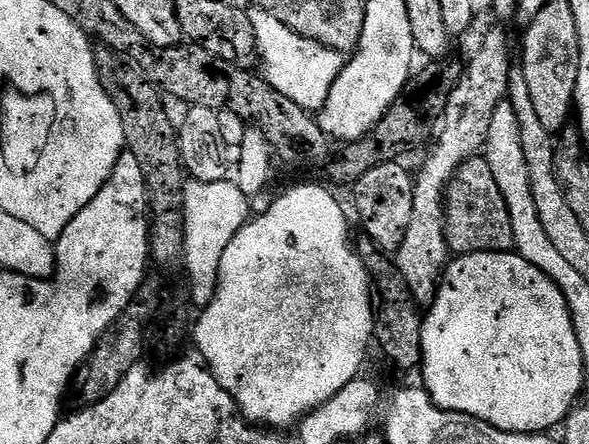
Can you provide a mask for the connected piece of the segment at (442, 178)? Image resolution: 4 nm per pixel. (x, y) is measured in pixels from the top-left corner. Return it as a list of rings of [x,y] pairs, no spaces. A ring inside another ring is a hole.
[[[501,29],[491,30],[482,39],[481,46],[474,51],[473,58],[467,61],[465,74],[447,99],[445,116],[428,150],[429,158],[422,163],[421,170],[416,170],[413,183],[415,208],[411,211],[407,235],[396,251],[395,264],[403,279],[407,279],[409,290],[418,306],[428,307],[433,304],[437,297],[437,287],[441,284],[441,275],[451,260],[449,244],[445,238],[445,207],[449,183],[464,161],[470,161],[484,150],[487,131],[491,131],[491,115],[495,115],[497,104],[506,100],[509,72],[514,67],[508,35]]]

